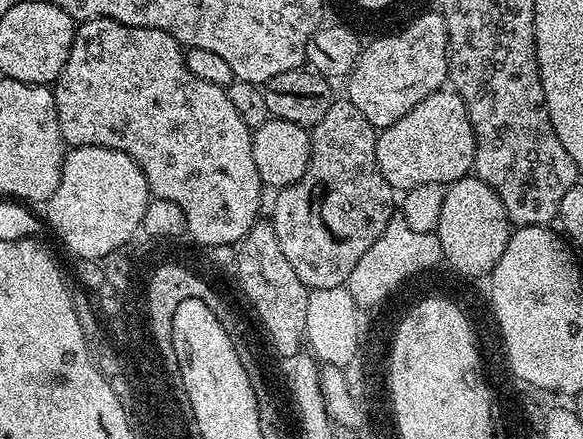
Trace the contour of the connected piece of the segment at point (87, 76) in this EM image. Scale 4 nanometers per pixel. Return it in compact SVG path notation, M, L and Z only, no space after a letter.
M84 20L76 27L73 46L69 50L69 58L61 70L61 74L55 79L53 91L55 105L57 106L57 122L61 130L61 138L68 149L84 148L85 146L101 146L109 150L117 150L129 154L147 179L147 189L151 191L156 200L165 202L177 202L181 210L185 210L185 222L187 223L187 236L195 239L197 243L204 244L207 250L225 245L238 245L244 240L251 229L255 227L259 216L259 203L263 200L265 185L257 174L257 166L253 162L253 146L251 145L252 129L241 122L237 110L233 110L233 102L229 102L226 87L213 85L197 78L186 65L184 47L179 44L165 30L153 30L152 28L138 28L137 26L125 26L121 22L112 20Z

